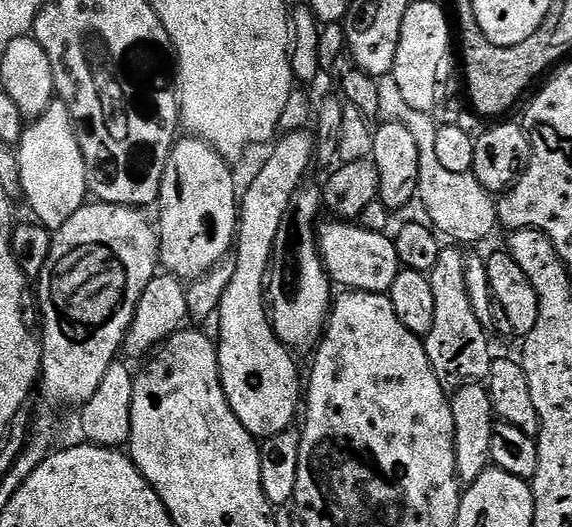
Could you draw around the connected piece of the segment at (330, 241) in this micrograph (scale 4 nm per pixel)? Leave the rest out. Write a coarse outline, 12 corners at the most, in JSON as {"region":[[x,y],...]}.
{"region":[[348,219],[318,229],[325,272],[344,291],[387,294],[396,242]]}

